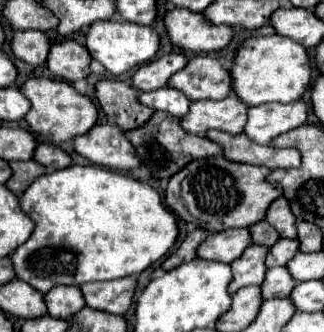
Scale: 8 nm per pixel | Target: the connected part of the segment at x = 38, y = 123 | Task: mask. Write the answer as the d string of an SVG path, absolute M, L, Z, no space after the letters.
M33 77L33 79L27 79L21 85L21 93L31 103L31 109L25 115L25 121L27 121L29 129L35 135L47 139L53 145L59 145L63 141L71 141L75 135L83 135L85 131L89 131L95 125L97 107L91 103L89 97L77 93L67 81L47 79L47 77Z

